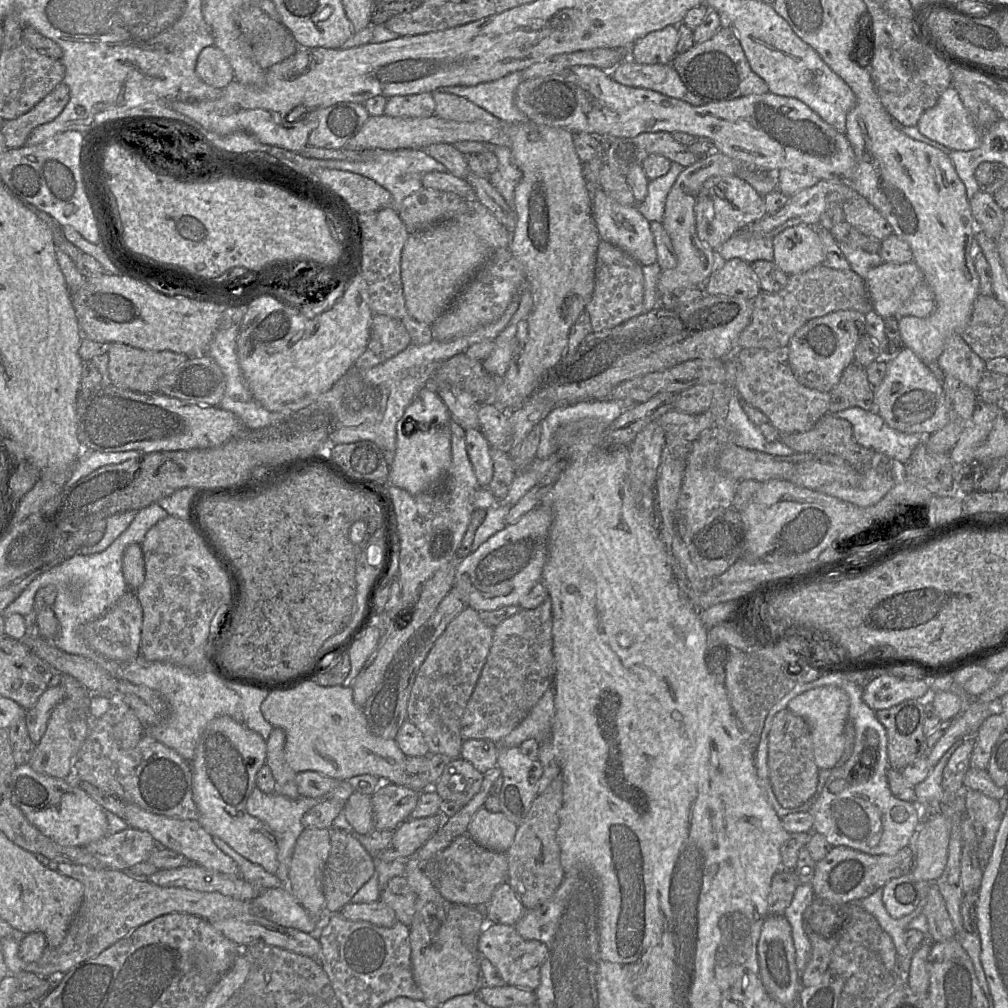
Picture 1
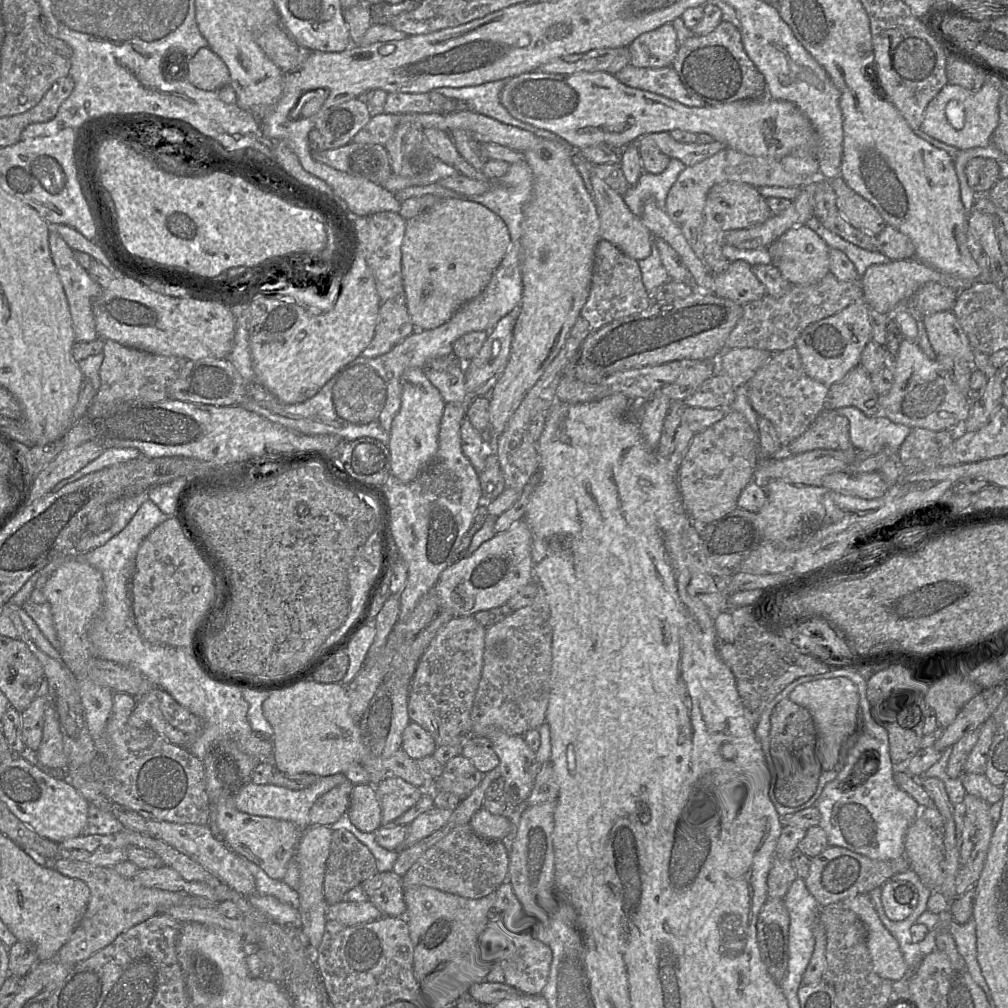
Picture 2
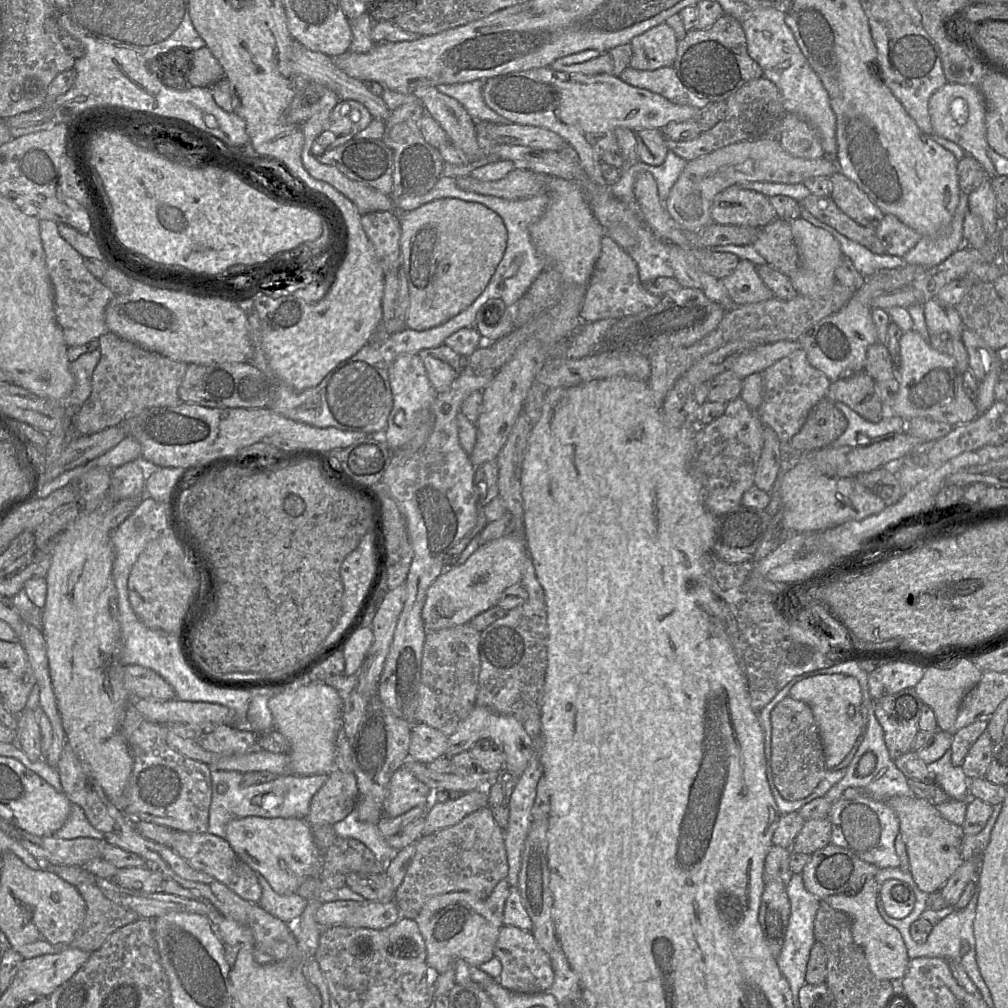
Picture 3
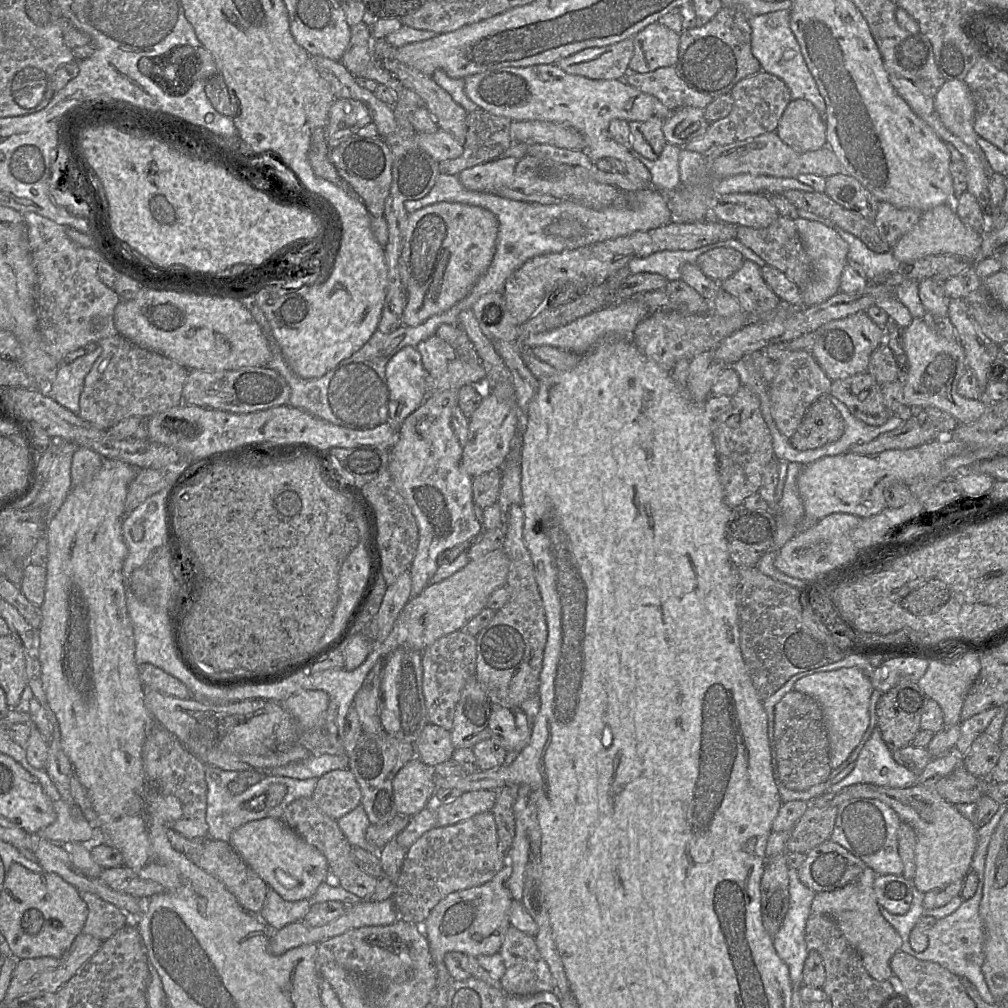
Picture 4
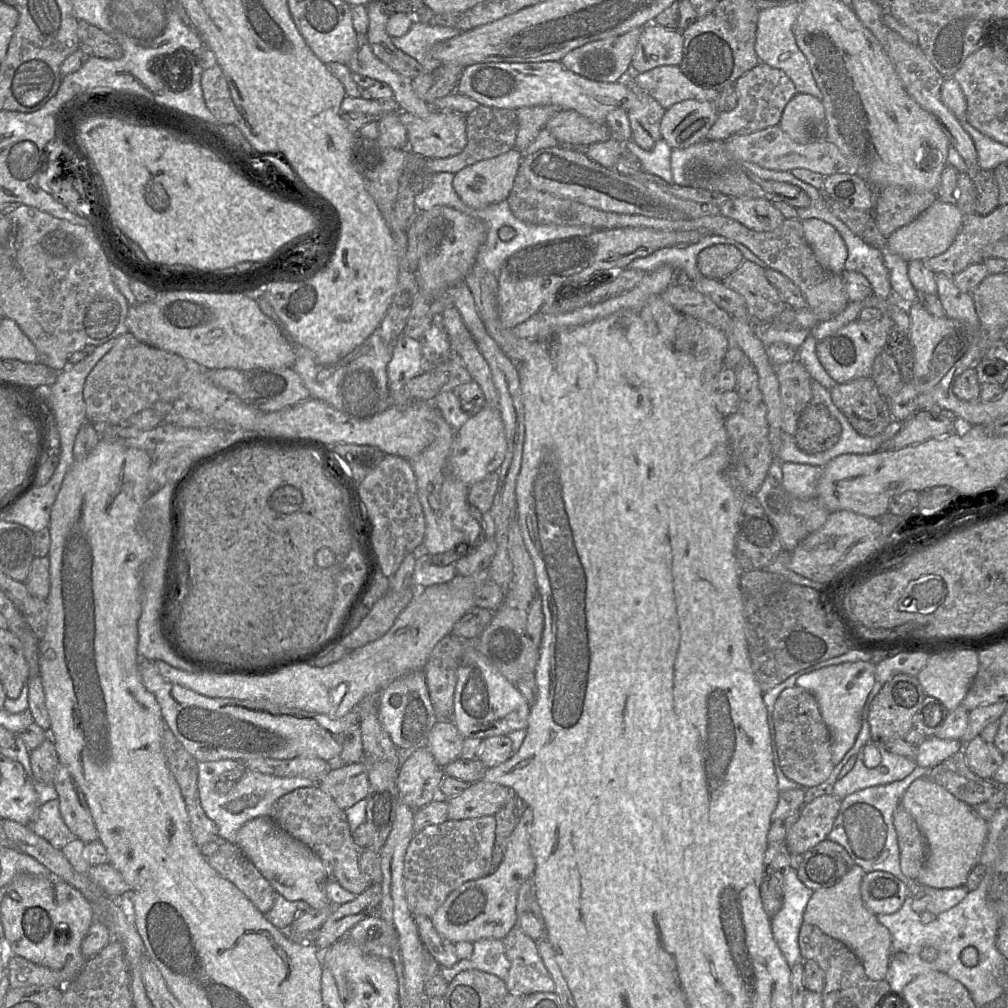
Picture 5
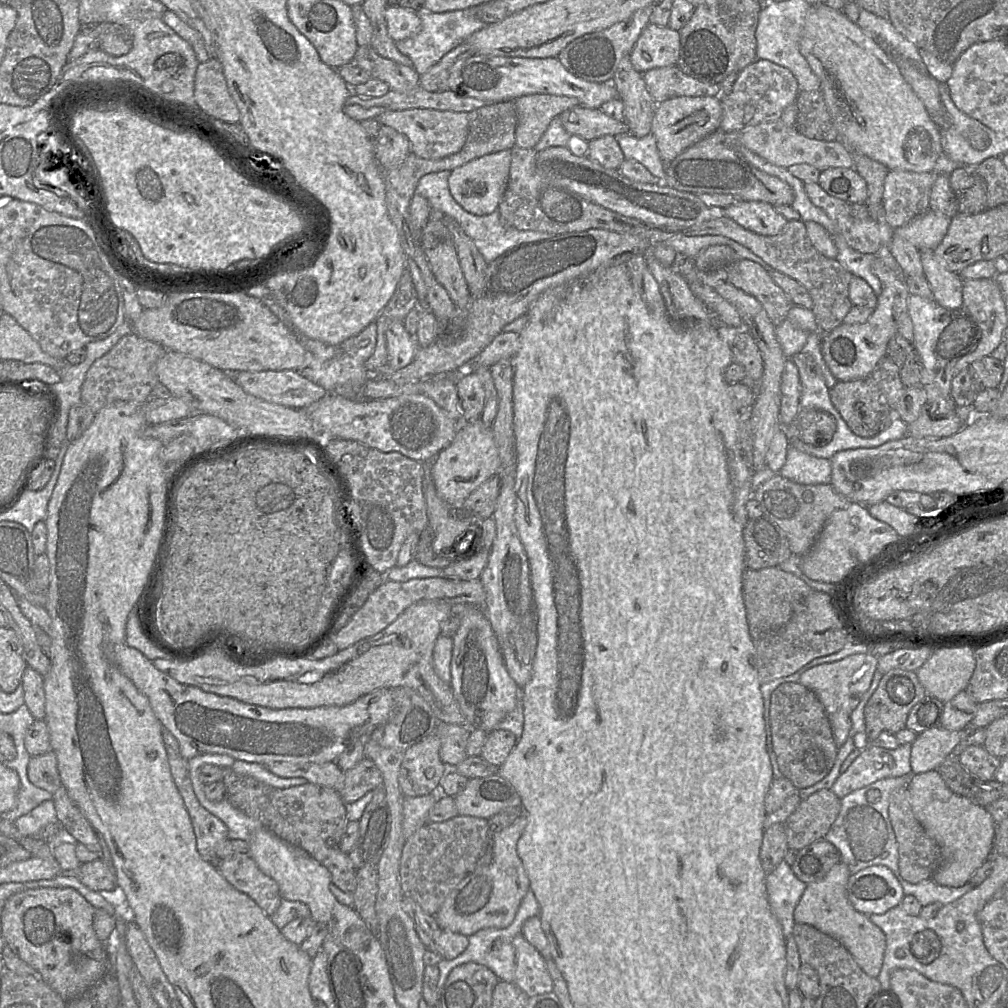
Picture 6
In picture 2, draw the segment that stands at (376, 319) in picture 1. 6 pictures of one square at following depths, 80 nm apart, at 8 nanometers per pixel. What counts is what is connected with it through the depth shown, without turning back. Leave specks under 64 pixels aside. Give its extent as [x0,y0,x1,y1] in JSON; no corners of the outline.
[361,295,413,358]

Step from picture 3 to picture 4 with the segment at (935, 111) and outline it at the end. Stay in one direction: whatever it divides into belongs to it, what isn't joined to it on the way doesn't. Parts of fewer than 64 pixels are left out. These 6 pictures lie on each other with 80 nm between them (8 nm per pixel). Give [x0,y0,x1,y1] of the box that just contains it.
[934,80,994,176]

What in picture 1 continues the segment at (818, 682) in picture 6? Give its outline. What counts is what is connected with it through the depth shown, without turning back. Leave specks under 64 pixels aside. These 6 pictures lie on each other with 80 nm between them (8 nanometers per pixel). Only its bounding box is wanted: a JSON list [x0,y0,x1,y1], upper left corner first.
[787,685,849,770]

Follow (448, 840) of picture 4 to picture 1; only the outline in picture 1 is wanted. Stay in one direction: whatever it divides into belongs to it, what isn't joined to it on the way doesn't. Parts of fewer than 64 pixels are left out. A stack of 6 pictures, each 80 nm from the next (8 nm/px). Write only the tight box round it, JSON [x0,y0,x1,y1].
[421,833,508,905]

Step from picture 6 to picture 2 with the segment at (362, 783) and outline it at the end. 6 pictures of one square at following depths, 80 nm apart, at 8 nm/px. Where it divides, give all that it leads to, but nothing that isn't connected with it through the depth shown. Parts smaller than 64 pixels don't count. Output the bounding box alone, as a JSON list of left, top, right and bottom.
[309,780,354,826]

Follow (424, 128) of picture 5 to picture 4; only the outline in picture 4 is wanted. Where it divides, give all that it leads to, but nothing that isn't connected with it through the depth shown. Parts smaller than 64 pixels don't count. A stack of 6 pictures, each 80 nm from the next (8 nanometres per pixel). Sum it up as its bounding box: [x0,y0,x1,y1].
[417,129,464,163]

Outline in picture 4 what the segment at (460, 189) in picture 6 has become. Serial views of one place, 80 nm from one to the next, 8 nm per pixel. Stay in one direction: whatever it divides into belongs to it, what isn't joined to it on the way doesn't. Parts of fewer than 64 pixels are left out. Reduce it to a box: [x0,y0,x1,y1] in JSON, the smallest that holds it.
[458,157,517,194]

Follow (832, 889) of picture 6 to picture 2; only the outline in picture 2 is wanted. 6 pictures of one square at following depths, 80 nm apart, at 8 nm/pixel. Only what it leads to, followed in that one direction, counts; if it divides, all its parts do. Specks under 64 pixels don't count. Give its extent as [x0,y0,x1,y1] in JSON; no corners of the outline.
[838,893,911,979]

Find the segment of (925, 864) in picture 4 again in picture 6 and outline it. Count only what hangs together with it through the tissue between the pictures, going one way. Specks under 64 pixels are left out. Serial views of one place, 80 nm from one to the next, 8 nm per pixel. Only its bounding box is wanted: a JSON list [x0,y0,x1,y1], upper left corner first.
[908,770,996,887]

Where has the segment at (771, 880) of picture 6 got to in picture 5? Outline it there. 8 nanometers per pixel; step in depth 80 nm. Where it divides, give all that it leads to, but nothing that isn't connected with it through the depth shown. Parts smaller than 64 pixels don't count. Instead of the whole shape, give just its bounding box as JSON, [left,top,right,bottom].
[771,867,813,968]

